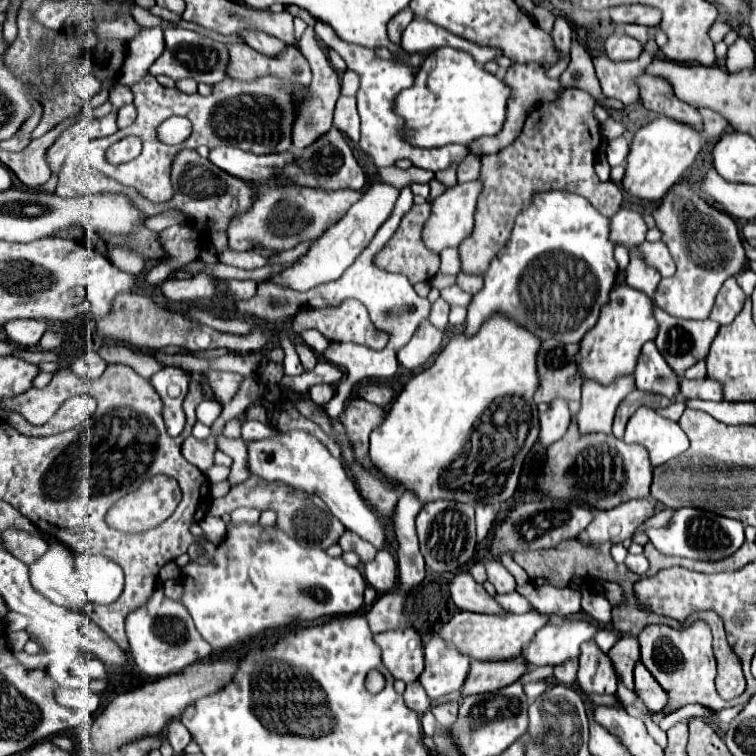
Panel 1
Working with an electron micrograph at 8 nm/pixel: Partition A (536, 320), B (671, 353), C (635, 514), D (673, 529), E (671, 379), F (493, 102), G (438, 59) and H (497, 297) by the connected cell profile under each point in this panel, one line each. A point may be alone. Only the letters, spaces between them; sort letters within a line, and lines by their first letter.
A H
B
C
D
E
F G

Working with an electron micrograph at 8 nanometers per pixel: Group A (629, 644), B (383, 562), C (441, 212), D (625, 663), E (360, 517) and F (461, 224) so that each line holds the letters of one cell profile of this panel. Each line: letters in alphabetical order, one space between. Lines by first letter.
A D
B
C F
E

